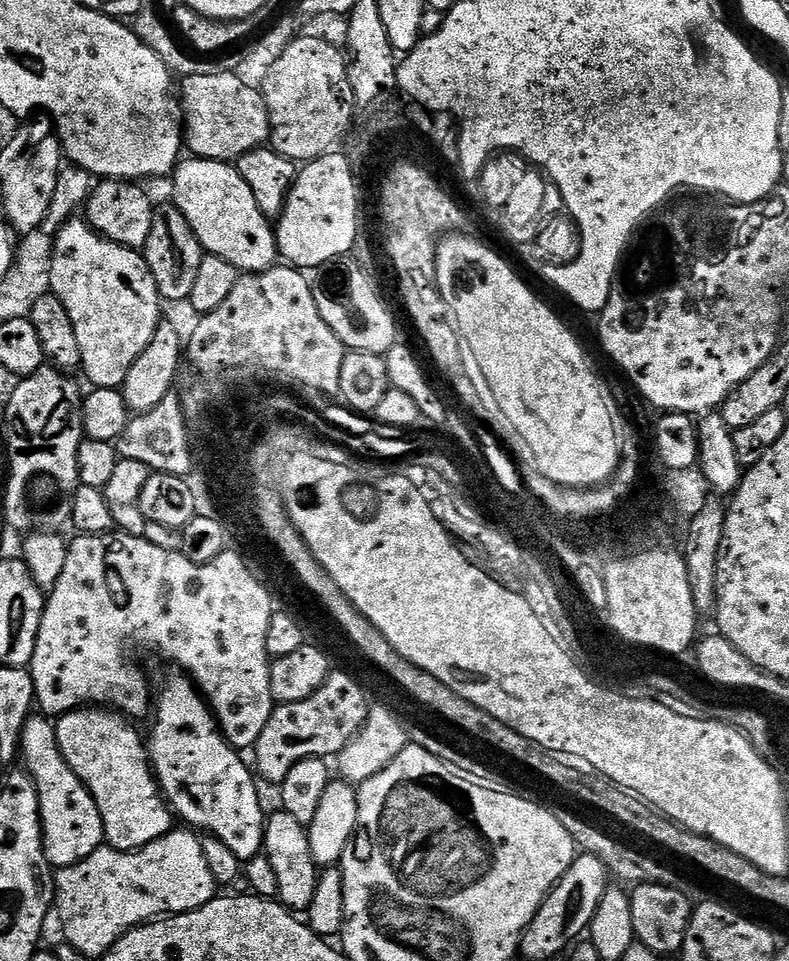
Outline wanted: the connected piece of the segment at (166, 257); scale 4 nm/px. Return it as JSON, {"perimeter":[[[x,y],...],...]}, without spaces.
{"perimeter":[[[175,203],[155,209],[150,226],[150,238],[146,238],[142,255],[150,266],[150,274],[154,274],[154,282],[160,291],[161,301],[191,301],[194,281],[198,279],[198,269],[201,268],[202,258],[206,253],[198,242],[190,222],[186,222],[182,210],[178,210]]]}

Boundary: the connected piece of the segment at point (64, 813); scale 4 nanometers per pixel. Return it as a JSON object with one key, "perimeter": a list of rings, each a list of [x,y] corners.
{"perimeter":[[[40,714],[29,715],[24,729],[20,731],[19,755],[22,760],[24,756],[23,767],[36,783],[40,827],[44,829],[44,857],[49,865],[59,870],[90,858],[90,854],[105,843],[102,814],[98,814],[94,798],[60,753],[55,723]]]}

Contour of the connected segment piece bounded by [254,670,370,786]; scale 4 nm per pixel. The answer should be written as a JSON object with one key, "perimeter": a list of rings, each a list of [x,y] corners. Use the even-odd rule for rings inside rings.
{"perimeter":[[[336,670],[329,671],[326,682],[314,690],[310,698],[302,698],[302,702],[276,704],[270,714],[270,722],[266,722],[266,730],[262,730],[254,745],[254,768],[259,779],[278,786],[286,774],[298,766],[298,762],[339,757],[340,751],[362,730],[369,707],[370,699],[363,686],[350,673]]]}

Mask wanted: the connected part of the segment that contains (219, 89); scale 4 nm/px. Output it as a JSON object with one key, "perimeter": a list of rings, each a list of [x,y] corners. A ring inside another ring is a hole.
{"perimeter":[[[235,72],[183,77],[182,127],[187,151],[192,151],[189,153],[193,157],[235,162],[242,154],[269,143],[270,125],[264,93],[242,77]]]}

